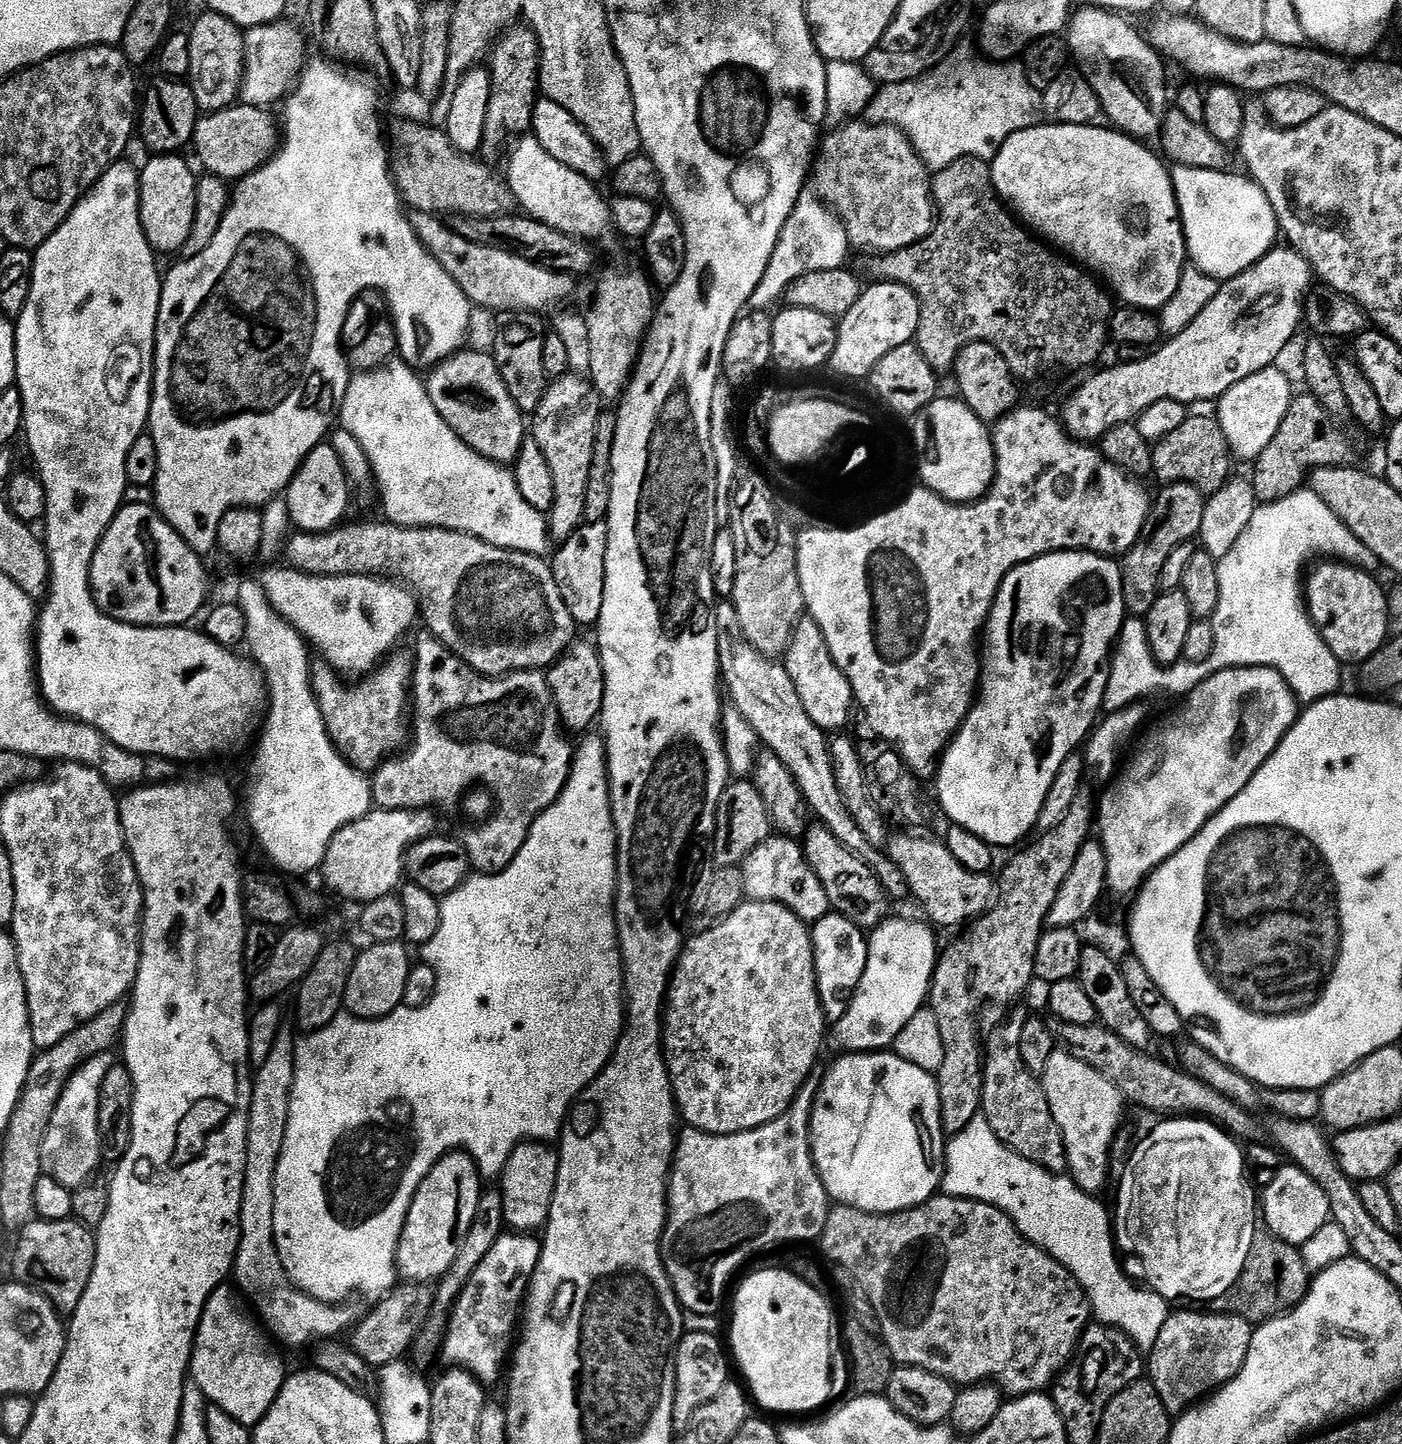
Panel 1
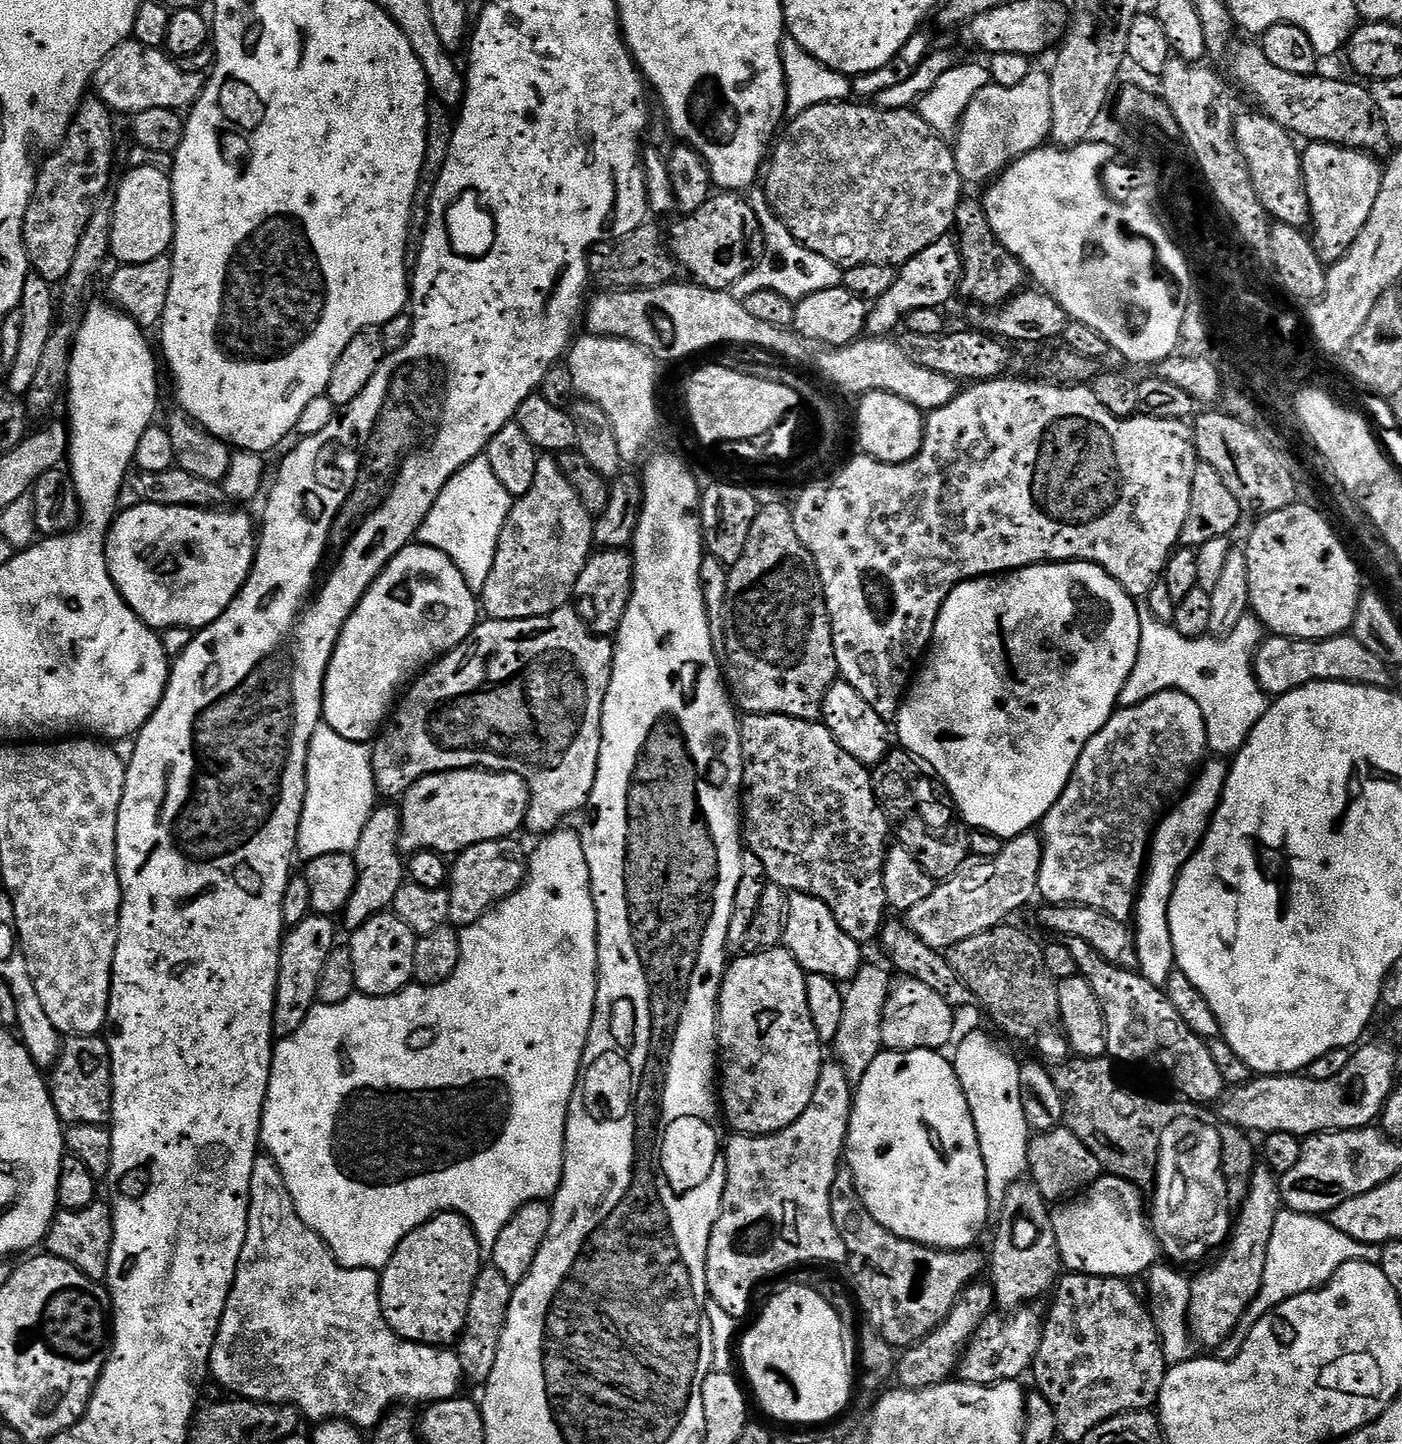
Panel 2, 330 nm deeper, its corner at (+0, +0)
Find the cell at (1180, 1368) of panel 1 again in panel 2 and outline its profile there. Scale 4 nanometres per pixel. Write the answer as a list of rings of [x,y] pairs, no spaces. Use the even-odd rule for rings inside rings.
[[[1266,1166],[1252,1176],[1252,1181],[1247,1181],[1246,1191],[1243,1193],[1244,1205],[1240,1212],[1235,1213],[1232,1226],[1232,1235],[1222,1251],[1215,1257],[1216,1265],[1191,1277],[1190,1302],[1188,1303],[1188,1330],[1197,1345],[1205,1344],[1208,1348],[1219,1349],[1233,1339],[1236,1327],[1241,1327],[1244,1315],[1248,1313],[1248,1307],[1254,1302],[1258,1290],[1262,1290],[1262,1274],[1266,1274],[1266,1250],[1270,1250],[1270,1234],[1274,1234],[1274,1222],[1282,1210],[1280,1199],[1280,1181],[1275,1172]]]

